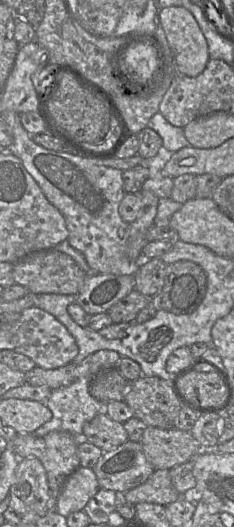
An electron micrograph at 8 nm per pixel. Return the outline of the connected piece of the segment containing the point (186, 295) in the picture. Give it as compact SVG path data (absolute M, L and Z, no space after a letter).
M180 260L166 265L163 287L159 293L158 298L151 300L156 300L159 309L165 310L175 315L187 315L191 314L199 307L205 297L206 290L207 282L204 270L198 264L192 261Z

